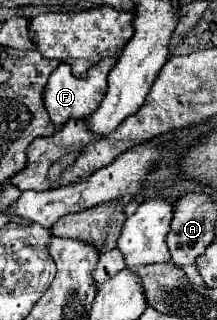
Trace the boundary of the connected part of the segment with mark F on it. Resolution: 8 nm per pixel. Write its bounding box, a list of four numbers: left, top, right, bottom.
[42,56,118,128]

